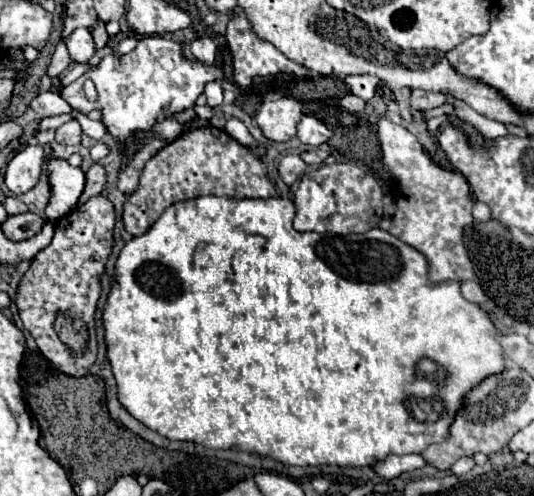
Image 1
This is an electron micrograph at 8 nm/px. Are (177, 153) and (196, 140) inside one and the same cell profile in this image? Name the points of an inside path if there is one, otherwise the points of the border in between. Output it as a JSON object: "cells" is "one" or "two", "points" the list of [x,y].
{"cells":"one","points":[[178,148]]}

